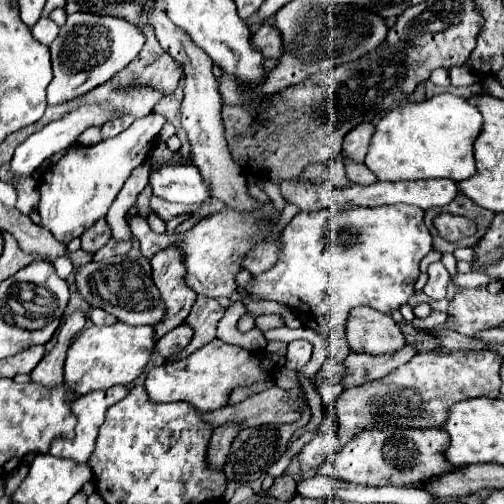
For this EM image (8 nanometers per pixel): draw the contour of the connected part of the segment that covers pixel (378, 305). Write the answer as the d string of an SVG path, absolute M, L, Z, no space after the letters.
M392 204L392 206L378 206L378 208L344 208L342 212L336 212L336 214L330 214L330 210L322 210L322 212L310 212L310 214L294 216L290 220L290 224L286 224L286 228L282 230L282 256L280 256L280 260L268 272L262 272L258 276L252 276L250 284L246 286L246 292L248 294L254 294L254 296L258 296L262 300L274 300L274 302L282 302L282 304L290 306L299 316L304 326L320 332L324 336L326 344L332 348L328 360L334 364L336 376L342 378L344 376L342 362L352 352L345 338L346 322L350 315L350 310L354 306L370 306L370 308L376 308L376 310L382 310L382 312L390 312L392 308L400 308L402 304L406 304L408 298L414 294L414 282L416 282L416 278L420 274L420 260L432 250L432 236L428 232L428 228L424 226L424 220L422 218L424 218L424 212L420 208L410 206L410 204Z

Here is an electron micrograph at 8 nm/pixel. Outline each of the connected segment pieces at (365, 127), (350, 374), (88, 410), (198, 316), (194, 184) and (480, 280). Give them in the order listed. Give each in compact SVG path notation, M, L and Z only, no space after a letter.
M360 124L344 136L342 158L350 158L352 162L364 162L366 148L370 144L370 136L374 134L374 124Z
M406 344L398 352L378 354L378 356L366 354L366 352L360 352L360 354L352 352L350 360L346 360L346 376L344 380L338 380L338 382L342 382L344 388L354 386L354 384L366 384L370 380L390 374L400 364L408 362L414 354L416 354L416 348L412 344Z
M122 386L122 388L110 388L106 392L94 392L94 396L82 396L82 400L76 400L70 408L76 416L74 438L52 440L48 450L50 456L68 458L78 464L86 464L94 452L98 428L106 418L106 410L118 400L122 400L126 394L128 394L128 388Z
M198 296L192 306L192 312L186 318L186 322L192 324L192 328L194 328L194 338L182 352L174 354L166 362L178 362L178 360L190 356L194 350L208 344L210 340L214 340L216 338L216 324L222 318L222 314L224 314L224 306L220 306L214 298Z
M192 164L164 166L150 174L154 196L178 204L202 204L212 188Z
M480 272L457 273L452 275L452 281L462 288L477 288L488 286L492 280L489 276Z

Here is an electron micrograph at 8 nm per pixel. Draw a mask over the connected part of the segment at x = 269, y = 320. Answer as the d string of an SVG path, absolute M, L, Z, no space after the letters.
M264 314L264 316L256 318L256 326L260 330L280 328L280 326L284 326L284 320L280 316L276 316L276 314Z

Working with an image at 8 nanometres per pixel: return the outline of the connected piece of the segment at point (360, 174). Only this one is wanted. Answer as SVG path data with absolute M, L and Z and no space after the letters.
M348 164L346 166L346 176L348 176L348 180L352 184L368 186L368 184L374 184L376 182L376 176L364 164Z

